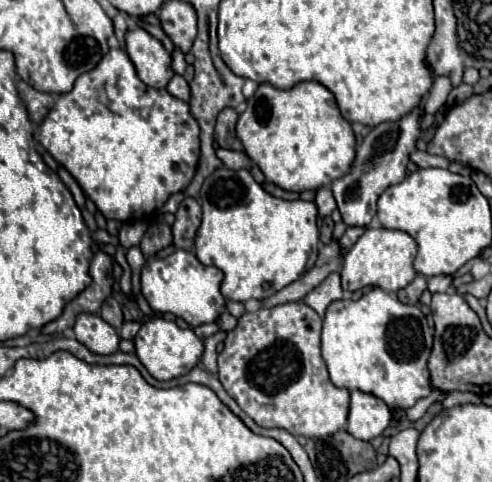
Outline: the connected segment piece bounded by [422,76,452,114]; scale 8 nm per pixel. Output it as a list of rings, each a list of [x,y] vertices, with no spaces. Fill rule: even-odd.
[[[439,76],[435,79],[433,87],[429,92],[427,100],[422,105],[426,114],[436,113],[445,104],[445,98],[448,97],[452,89],[452,84],[449,84],[447,76]]]

